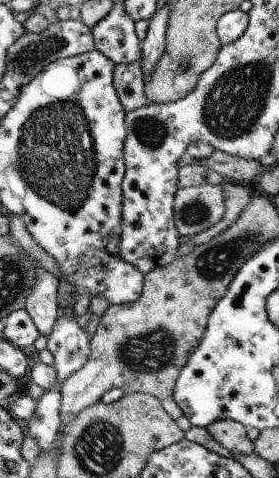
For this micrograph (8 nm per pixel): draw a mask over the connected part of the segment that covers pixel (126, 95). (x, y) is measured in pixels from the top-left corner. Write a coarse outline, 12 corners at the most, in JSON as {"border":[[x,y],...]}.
{"border":[[142,56],[115,66],[114,89],[126,112],[146,99]]}

